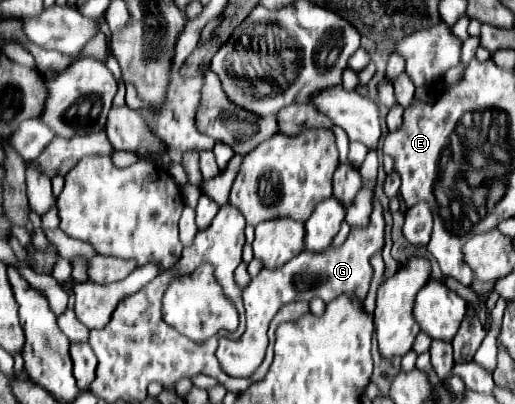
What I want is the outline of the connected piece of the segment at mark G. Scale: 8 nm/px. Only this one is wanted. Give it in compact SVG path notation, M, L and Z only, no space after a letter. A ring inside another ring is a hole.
M374 197L374 209L372 209L368 225L362 229L352 227L348 239L340 247L326 249L320 253L302 251L300 255L296 255L292 261L288 261L286 265L282 265L278 269L272 269L272 271L262 269L242 293L244 307L246 307L244 335L236 341L228 339L228 337L218 339L216 357L222 365L222 369L234 377L250 377L254 373L254 369L262 363L266 347L268 347L268 337L266 337L268 325L270 325L272 317L276 315L276 311L286 303L310 301L314 297L320 297L322 301L330 303L340 293L348 293L358 299L364 299L366 291L370 287L370 279L372 279L370 257L376 251L384 249L384 229L386 229L386 221L384 221L382 205Z

